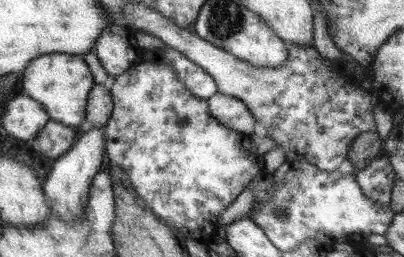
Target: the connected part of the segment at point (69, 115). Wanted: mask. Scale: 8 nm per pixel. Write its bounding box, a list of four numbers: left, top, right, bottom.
[22,53,95,127]

